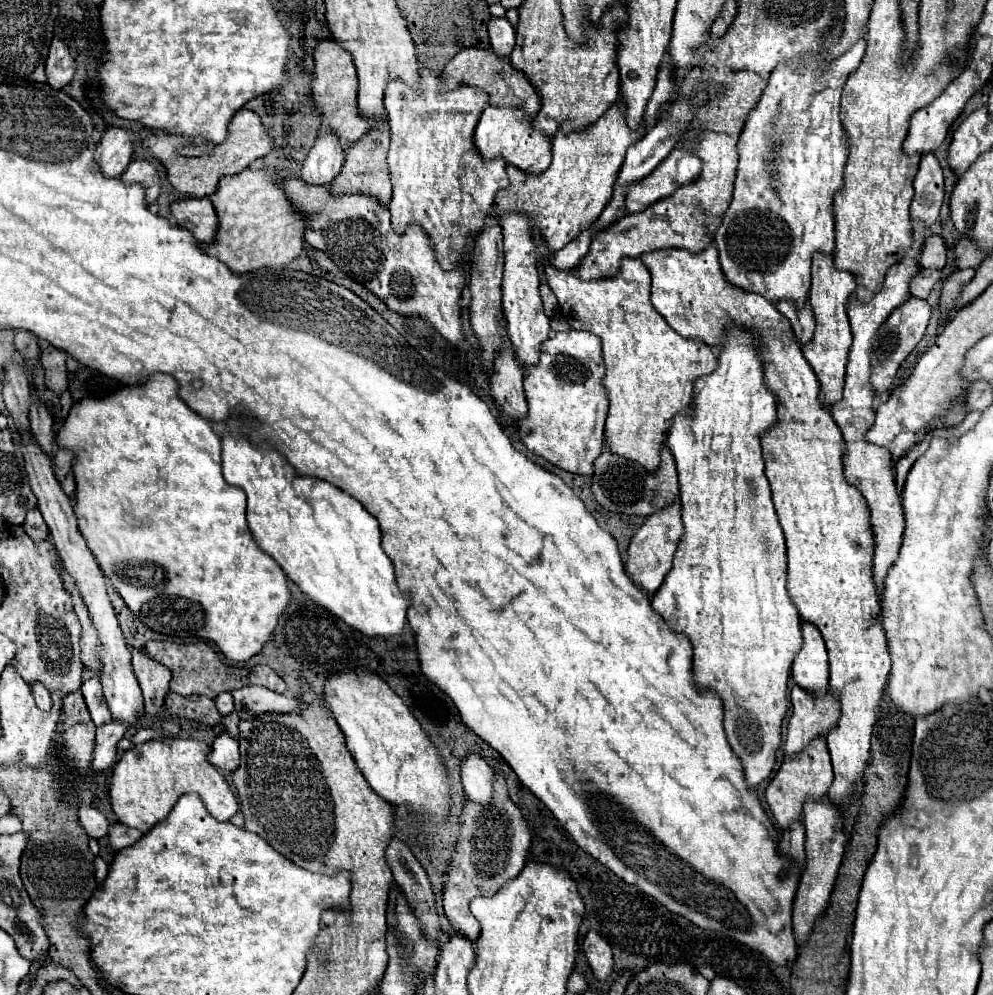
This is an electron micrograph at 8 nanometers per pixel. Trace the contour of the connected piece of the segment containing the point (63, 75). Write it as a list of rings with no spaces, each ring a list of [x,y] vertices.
[[[52,42],[50,54],[46,60],[46,76],[48,76],[48,84],[56,90],[60,90],[72,80],[74,60],[68,54],[68,48],[64,42]]]

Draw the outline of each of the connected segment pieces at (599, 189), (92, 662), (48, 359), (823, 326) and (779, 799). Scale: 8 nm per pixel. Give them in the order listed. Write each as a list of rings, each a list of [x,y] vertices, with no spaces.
[[[618,100],[598,122],[588,130],[562,134],[558,132],[552,140],[552,164],[542,174],[526,174],[514,166],[508,166],[510,186],[496,194],[494,212],[496,220],[502,214],[518,212],[526,214],[532,222],[532,234],[546,242],[546,248],[556,252],[572,242],[580,232],[588,230],[606,208],[612,198],[612,188],[618,170],[624,162],[624,154],[630,144],[636,144],[644,136],[642,130],[630,130],[626,124],[626,106]]]
[[[62,570],[62,580],[64,580],[64,586],[66,590],[72,594],[72,600],[74,600],[74,612],[78,614],[80,622],[82,622],[82,662],[86,668],[92,668],[92,670],[100,670],[100,660],[98,660],[98,634],[92,626],[92,620],[88,616],[88,610],[86,606],[80,602],[80,594],[76,590],[76,584],[74,580],[70,578],[70,574],[66,570]]]
[[[46,346],[42,350],[40,362],[44,366],[46,388],[54,390],[56,394],[62,394],[68,388],[68,380],[66,380],[66,354],[62,350]]]
[[[814,254],[810,308],[814,312],[816,332],[814,332],[812,342],[802,348],[802,354],[804,354],[806,362],[812,366],[818,382],[820,382],[818,400],[824,408],[830,408],[842,396],[844,376],[846,376],[846,360],[848,360],[848,352],[850,352],[850,346],[852,346],[852,334],[850,334],[850,328],[848,328],[846,306],[848,306],[848,298],[852,296],[854,288],[856,288],[854,276],[850,272],[836,270],[832,256]]]
[[[822,736],[820,740],[812,740],[812,744],[808,748],[804,748],[804,752],[800,752],[800,756],[792,756],[792,760],[784,760],[778,774],[768,784],[766,800],[768,800],[768,806],[772,810],[776,824],[782,830],[786,830],[790,822],[802,820],[804,798],[806,796],[812,796],[812,798],[824,796],[828,792],[830,784],[832,784],[832,764],[830,764],[828,748],[826,748],[826,738]]]

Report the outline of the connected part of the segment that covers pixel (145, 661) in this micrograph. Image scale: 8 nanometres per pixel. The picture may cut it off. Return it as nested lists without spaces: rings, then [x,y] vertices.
[[[138,648],[132,650],[132,666],[142,688],[144,708],[142,716],[158,716],[164,706],[164,696],[168,694],[170,684],[170,670],[162,664],[156,664],[152,658],[142,654]]]

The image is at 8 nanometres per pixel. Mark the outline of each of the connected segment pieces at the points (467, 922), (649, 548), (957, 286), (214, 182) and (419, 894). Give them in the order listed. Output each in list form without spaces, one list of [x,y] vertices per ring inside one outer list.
[[[494,774],[492,804],[480,806],[466,798],[460,814],[456,850],[452,852],[452,860],[448,864],[448,870],[444,872],[444,912],[460,934],[476,942],[476,938],[480,936],[480,926],[470,914],[470,900],[476,896],[494,896],[504,882],[522,872],[528,848],[530,828],[520,808],[510,800],[504,776]]]
[[[678,502],[648,516],[648,520],[638,528],[638,532],[634,534],[634,538],[628,546],[626,572],[628,572],[630,580],[648,592],[656,592],[672,568],[672,556],[674,556],[682,536],[684,536],[684,526],[680,522],[680,504]]]
[[[966,268],[966,270],[956,270],[952,272],[940,290],[940,324],[944,326],[948,320],[948,312],[952,312],[952,308],[956,306],[956,300],[960,298],[962,288],[974,278],[974,268]]]
[[[242,108],[240,112],[236,112],[236,116],[232,118],[232,124],[230,124],[230,132],[228,132],[228,138],[224,144],[220,146],[214,146],[212,148],[212,154],[206,154],[206,156],[200,156],[200,158],[186,158],[186,156],[180,156],[178,154],[178,148],[184,146],[186,140],[180,138],[180,136],[174,136],[174,134],[154,134],[150,138],[144,138],[144,146],[148,148],[148,152],[164,164],[166,168],[166,176],[168,176],[168,182],[182,194],[188,194],[188,196],[196,196],[196,198],[204,198],[204,196],[210,196],[212,192],[216,192],[218,188],[218,182],[222,176],[228,176],[228,174],[238,174],[242,172],[252,160],[256,158],[262,158],[266,156],[274,144],[268,136],[268,132],[264,130],[258,114]]]
[[[392,838],[386,858],[392,868],[394,882],[402,888],[416,916],[424,924],[426,936],[432,942],[440,942],[442,932],[440,932],[440,922],[438,922],[438,912],[436,912],[436,900],[434,900],[434,892],[430,888],[430,880],[424,868],[412,856],[410,848],[398,838]]]

